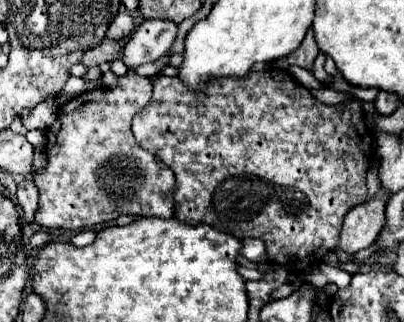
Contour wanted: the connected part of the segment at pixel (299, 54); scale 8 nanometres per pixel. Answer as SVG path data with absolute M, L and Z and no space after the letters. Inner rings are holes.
M309 31L303 39L303 43L299 45L299 49L295 53L291 53L289 57L281 59L278 63L278 67L281 69L287 69L291 65L299 65L307 71L313 71L313 61L315 57L319 55L319 49L317 49L317 43L315 43L315 37L313 37L313 31Z

